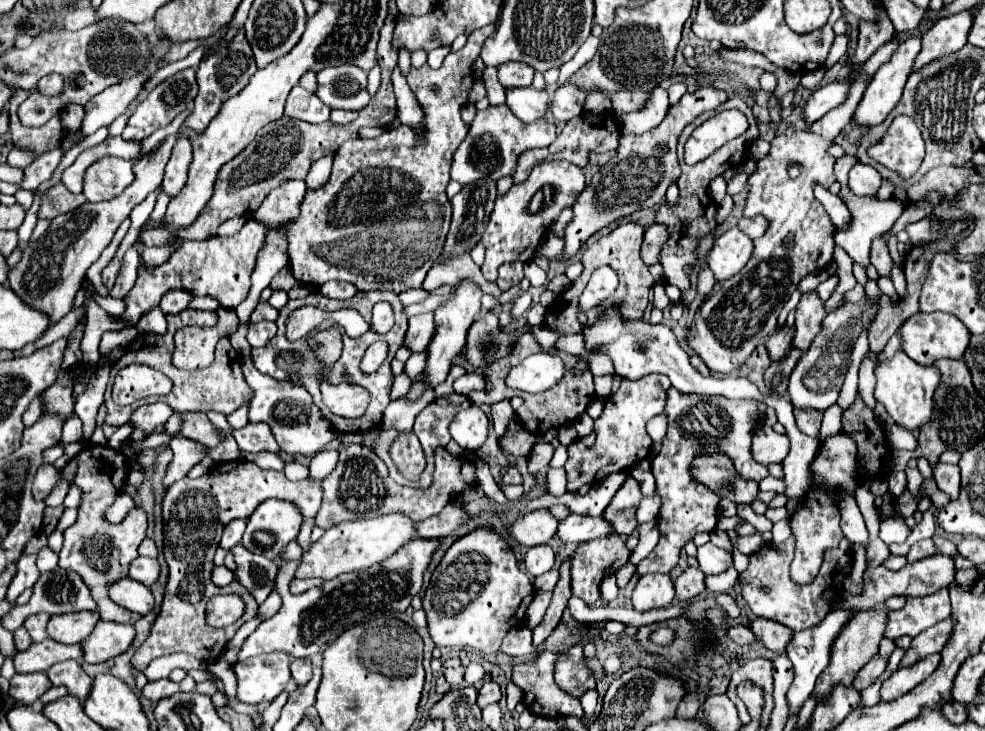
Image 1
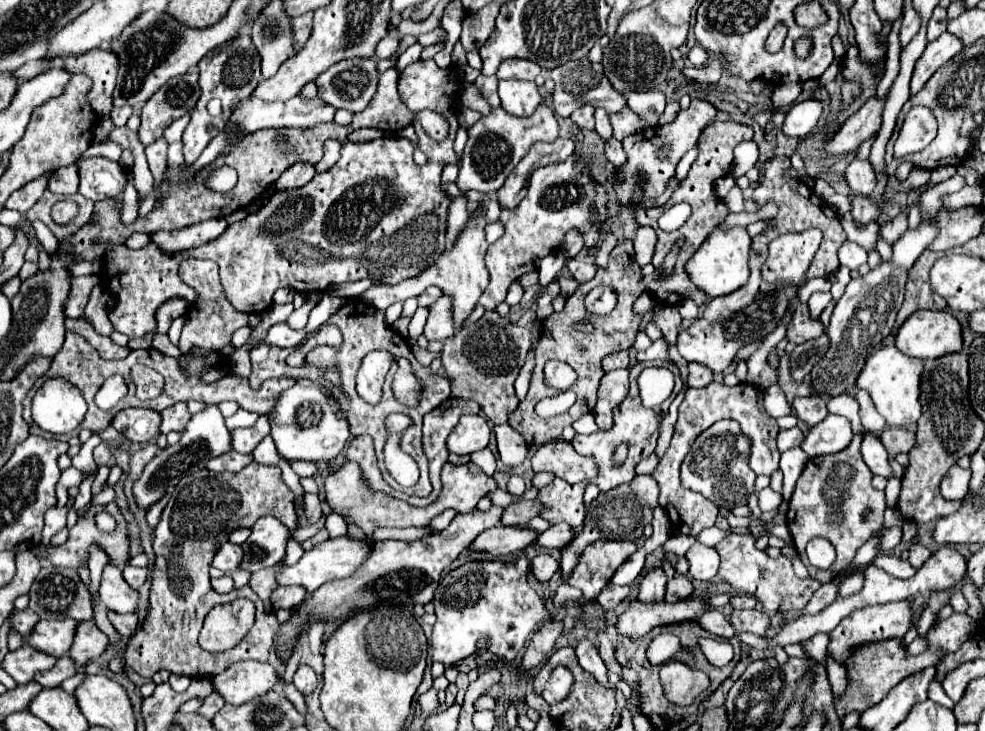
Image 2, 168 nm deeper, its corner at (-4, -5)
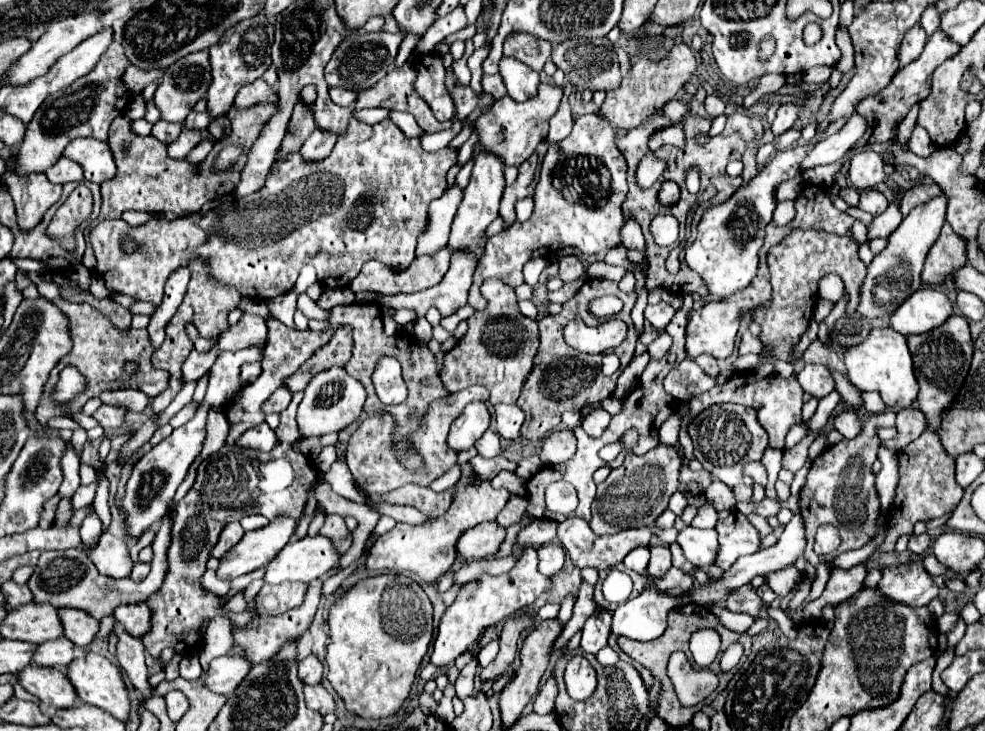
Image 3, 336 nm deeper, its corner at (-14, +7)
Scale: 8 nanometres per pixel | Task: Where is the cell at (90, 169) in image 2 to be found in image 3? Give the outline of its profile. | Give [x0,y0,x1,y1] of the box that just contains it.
[66,138,116,184]

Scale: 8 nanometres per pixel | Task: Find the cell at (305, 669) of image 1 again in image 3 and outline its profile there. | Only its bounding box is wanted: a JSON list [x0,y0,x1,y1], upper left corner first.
[300,654,322,686]

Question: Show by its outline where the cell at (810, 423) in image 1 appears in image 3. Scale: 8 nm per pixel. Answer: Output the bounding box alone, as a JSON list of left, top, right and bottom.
[798,364,836,398]

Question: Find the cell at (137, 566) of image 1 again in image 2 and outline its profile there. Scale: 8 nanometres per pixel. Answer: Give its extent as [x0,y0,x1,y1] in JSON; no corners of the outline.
[122,566,148,590]

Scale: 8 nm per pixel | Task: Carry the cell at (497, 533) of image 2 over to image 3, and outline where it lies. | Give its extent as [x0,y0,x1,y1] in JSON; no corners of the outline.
[458,522,506,560]

